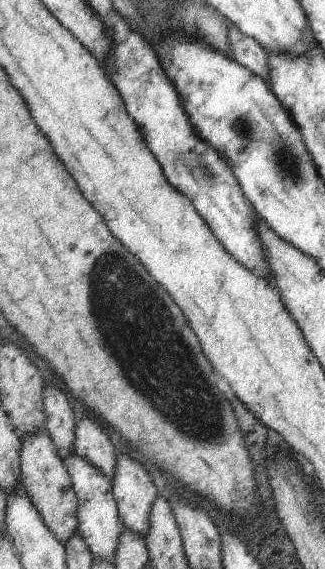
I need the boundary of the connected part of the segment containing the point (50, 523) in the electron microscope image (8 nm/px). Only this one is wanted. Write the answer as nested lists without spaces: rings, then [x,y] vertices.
[[[41,429],[37,434],[29,434],[25,440],[21,441],[21,485],[24,486],[28,498],[36,507],[43,523],[65,545],[77,533],[78,528],[78,503],[66,465],[59,457],[57,448],[53,445],[45,429]]]

